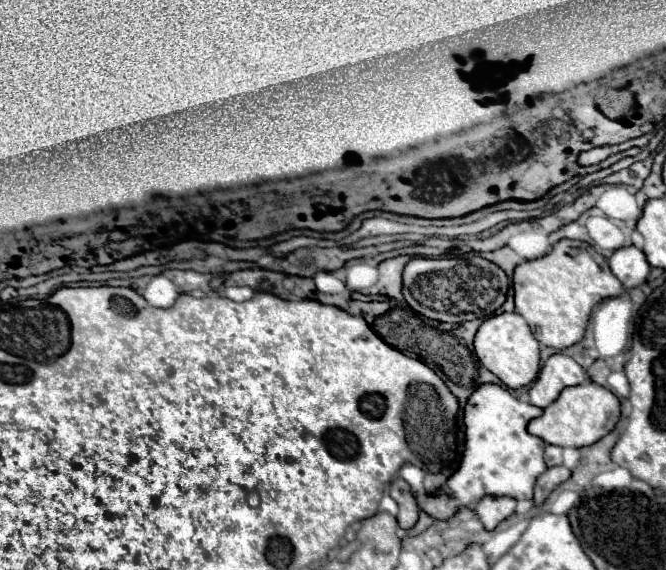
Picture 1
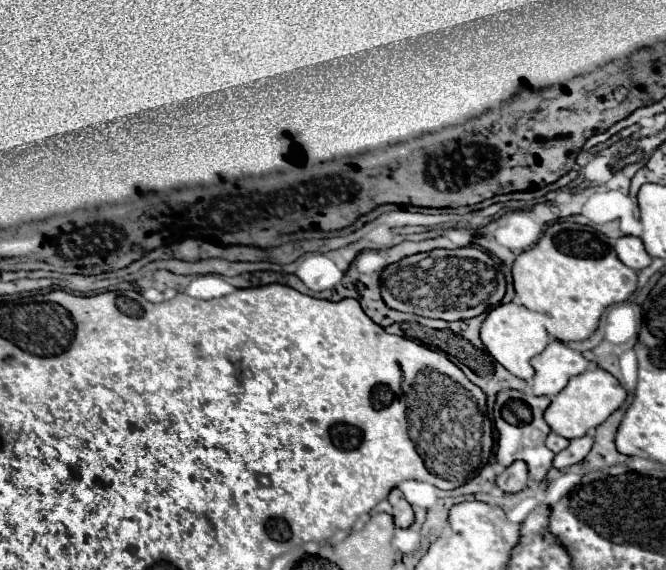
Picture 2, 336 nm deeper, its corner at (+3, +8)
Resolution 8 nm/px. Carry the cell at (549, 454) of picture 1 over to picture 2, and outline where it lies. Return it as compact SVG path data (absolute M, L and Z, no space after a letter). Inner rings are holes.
M550 433L550 435L546 437L546 447L548 447L550 451L554 451L554 453L560 453L562 449L566 449L568 443L570 443L568 439L564 439L564 437L556 435L556 433Z

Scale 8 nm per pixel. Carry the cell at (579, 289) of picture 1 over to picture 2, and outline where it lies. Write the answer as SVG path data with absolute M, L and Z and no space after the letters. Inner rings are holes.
M556 221L554 225L548 227L544 237L532 249L520 253L514 261L512 277L520 303L530 311L550 317L552 321L548 321L548 333L564 343L588 339L596 331L602 311L612 303L626 301L636 289L636 271L626 267L618 259L610 239L598 233L594 227L578 225L570 221Z

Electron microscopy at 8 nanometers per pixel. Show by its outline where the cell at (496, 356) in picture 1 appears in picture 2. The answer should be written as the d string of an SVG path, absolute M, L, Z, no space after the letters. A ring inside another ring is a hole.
M515 294L514 299L508 304L498 305L494 307L488 317L482 323L480 329L480 339L486 345L488 353L504 367L508 369L512 375L528 381L534 377L534 369L532 369L532 357L540 355L546 345L548 345L548 335L546 335L546 327L542 323L542 315L540 313L532 313L528 311L522 303L520 297Z

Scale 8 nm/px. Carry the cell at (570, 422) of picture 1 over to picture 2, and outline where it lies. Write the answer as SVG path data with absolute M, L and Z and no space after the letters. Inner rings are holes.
M594 369L572 377L568 385L552 399L552 403L544 411L544 419L550 425L550 429L560 437L576 439L588 435L602 421L606 421L624 403L624 399L626 399L626 391L616 381L616 377L604 369Z

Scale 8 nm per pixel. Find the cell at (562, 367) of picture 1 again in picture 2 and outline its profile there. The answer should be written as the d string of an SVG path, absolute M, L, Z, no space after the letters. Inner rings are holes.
M552 341L542 355L534 357L532 367L536 371L532 393L554 397L566 387L570 377L588 369L588 361L582 353L566 347L562 341Z

